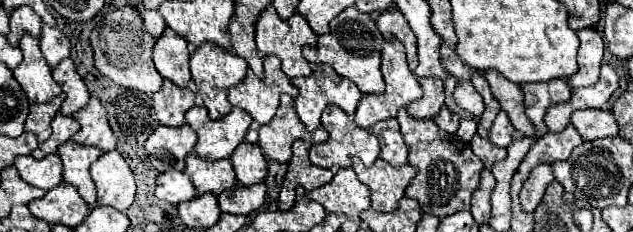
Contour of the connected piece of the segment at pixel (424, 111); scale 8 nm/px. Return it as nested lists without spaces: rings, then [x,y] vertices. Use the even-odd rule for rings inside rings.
[[[420,78],[424,96],[406,106],[408,114],[414,118],[434,118],[444,106],[444,84],[438,78]]]

